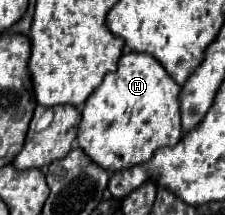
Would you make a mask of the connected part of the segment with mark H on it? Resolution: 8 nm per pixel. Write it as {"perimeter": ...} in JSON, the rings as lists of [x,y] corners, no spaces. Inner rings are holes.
{"perimeter":[[[125,52],[117,70],[109,72],[85,102],[77,132],[79,146],[95,164],[111,172],[151,160],[155,150],[181,140],[179,92],[181,86],[153,56]]]}

